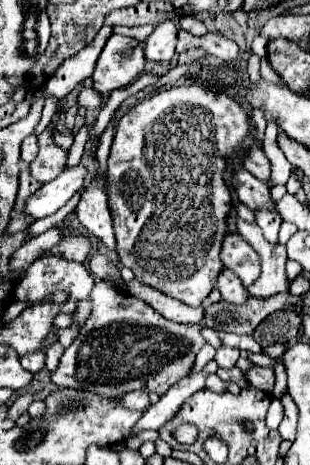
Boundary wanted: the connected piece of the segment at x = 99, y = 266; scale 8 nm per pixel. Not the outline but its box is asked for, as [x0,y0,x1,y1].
[88,253,120,281]

